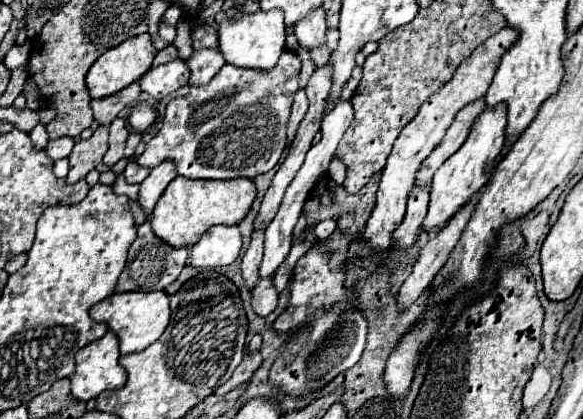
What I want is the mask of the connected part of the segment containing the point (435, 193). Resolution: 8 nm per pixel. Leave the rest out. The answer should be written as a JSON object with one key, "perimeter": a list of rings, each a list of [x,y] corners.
{"perimeter":[[[499,103],[495,107],[485,105],[481,115],[475,117],[475,123],[471,125],[469,137],[465,143],[459,147],[457,153],[453,153],[435,173],[431,181],[431,201],[429,201],[429,211],[423,221],[425,231],[431,231],[435,227],[443,227],[451,215],[465,205],[475,191],[479,191],[487,179],[493,173],[495,161],[501,155],[501,149],[505,145],[505,125],[507,125],[507,107],[505,103]]]}

